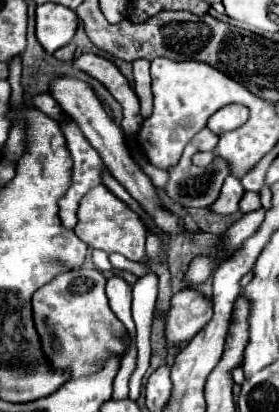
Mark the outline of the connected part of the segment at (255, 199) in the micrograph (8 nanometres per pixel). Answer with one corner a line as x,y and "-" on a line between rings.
246,192
244,198
240,200
240,212
242,212
242,214
248,214
248,212
254,212
254,210
258,210
258,208
262,208
260,196
258,196
256,192

